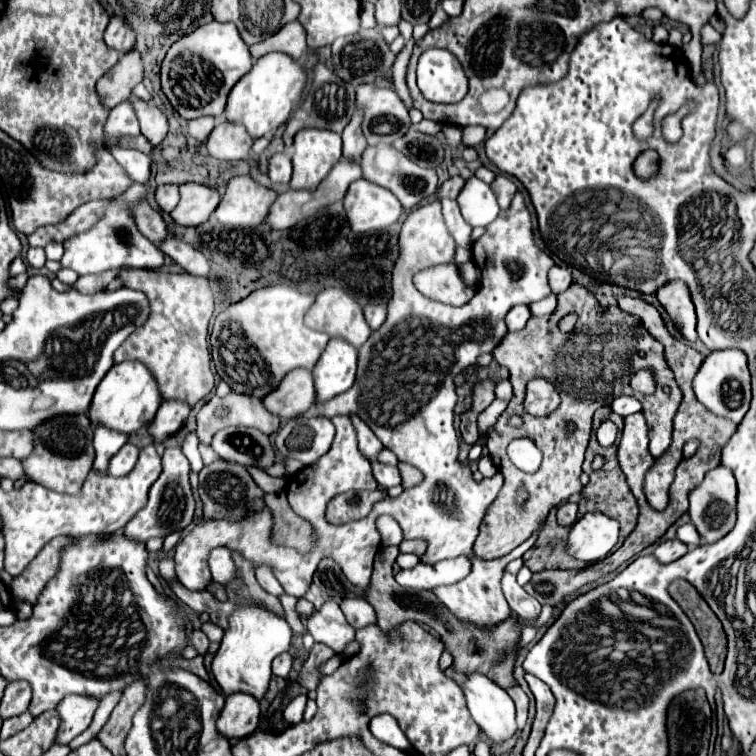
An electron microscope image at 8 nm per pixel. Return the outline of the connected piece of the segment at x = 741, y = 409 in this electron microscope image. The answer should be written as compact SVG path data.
M739 348L709 352L693 380L693 390L697 400L705 404L713 414L729 418L735 424L739 424L747 414L751 402L751 374L747 368L747 354Z

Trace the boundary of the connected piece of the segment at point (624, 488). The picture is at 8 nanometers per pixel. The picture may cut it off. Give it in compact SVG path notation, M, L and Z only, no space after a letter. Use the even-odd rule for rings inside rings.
M589 442L589 448L587 448L587 454L585 454L585 462L583 462L583 472L589 474L589 484L583 488L583 494L589 496L591 500L591 506L587 510L599 510L599 512L605 512L609 514L611 518L619 520L621 522L621 540L623 542L631 530L635 528L637 524L637 516L639 516L639 506L637 506L637 500L633 498L627 482L625 482L625 474L621 472L619 468L619 460L617 460L617 444L609 446L609 448L601 448L597 442ZM595 456L603 456L605 458L605 464L601 470L593 470L591 468L591 462Z

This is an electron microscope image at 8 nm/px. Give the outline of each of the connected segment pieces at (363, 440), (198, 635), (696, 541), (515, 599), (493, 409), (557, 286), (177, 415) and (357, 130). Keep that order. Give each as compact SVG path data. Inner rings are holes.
M351 416L353 424L357 428L357 436L359 436L359 450L367 460L375 460L379 456L379 452L383 450L381 440L369 430L369 426L365 426L365 422L361 422L357 416Z
M193 630L191 636L189 636L189 642L191 642L191 646L193 646L199 654L205 654L207 648L209 648L209 640L207 640L207 636L205 636L201 630Z
M683 524L683 526L679 526L679 528L677 528L677 538L679 538L683 544L687 544L689 550L691 550L691 548L697 548L697 546L701 544L701 538L699 538L699 534L697 534L697 530L695 530L693 524Z
M503 574L503 594L507 598L507 604L511 606L511 610L521 618L521 620L533 620L535 616L539 616L541 612L541 604L529 596L517 582L515 576L511 574Z
M497 398L497 400L491 402L491 406L489 406L485 412L479 414L479 422L477 422L477 424L479 424L479 432L481 432L481 434L483 434L487 428L491 428L491 424L497 422L497 418L499 418L499 416L503 414L503 410L507 408L507 402L509 402L509 400L499 400L499 398Z
M553 266L549 270L549 286L553 290L553 294L561 294L565 292L569 286L571 286L573 278L571 278L571 272L563 266Z
M163 400L153 422L151 422L151 434L157 442L163 442L165 438L173 436L181 426L185 424L191 408L185 406L181 400Z
M355 112L351 122L343 130L343 156L349 158L351 162L359 162L365 148L367 142L361 132L361 112Z

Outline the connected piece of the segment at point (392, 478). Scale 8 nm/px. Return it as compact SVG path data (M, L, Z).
M373 462L373 476L375 476L377 484L385 490L401 484L401 476L399 476L397 466L387 466L387 464L381 464L381 462Z

